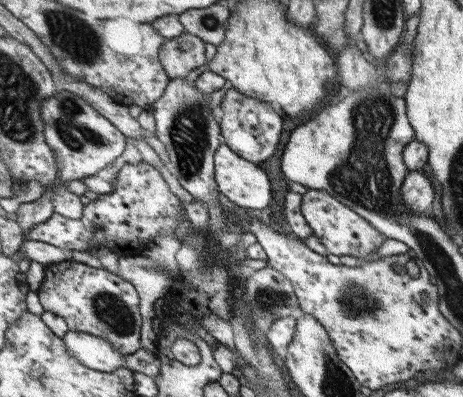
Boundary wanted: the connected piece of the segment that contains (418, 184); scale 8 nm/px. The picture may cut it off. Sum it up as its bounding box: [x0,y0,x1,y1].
[401,170,433,215]

